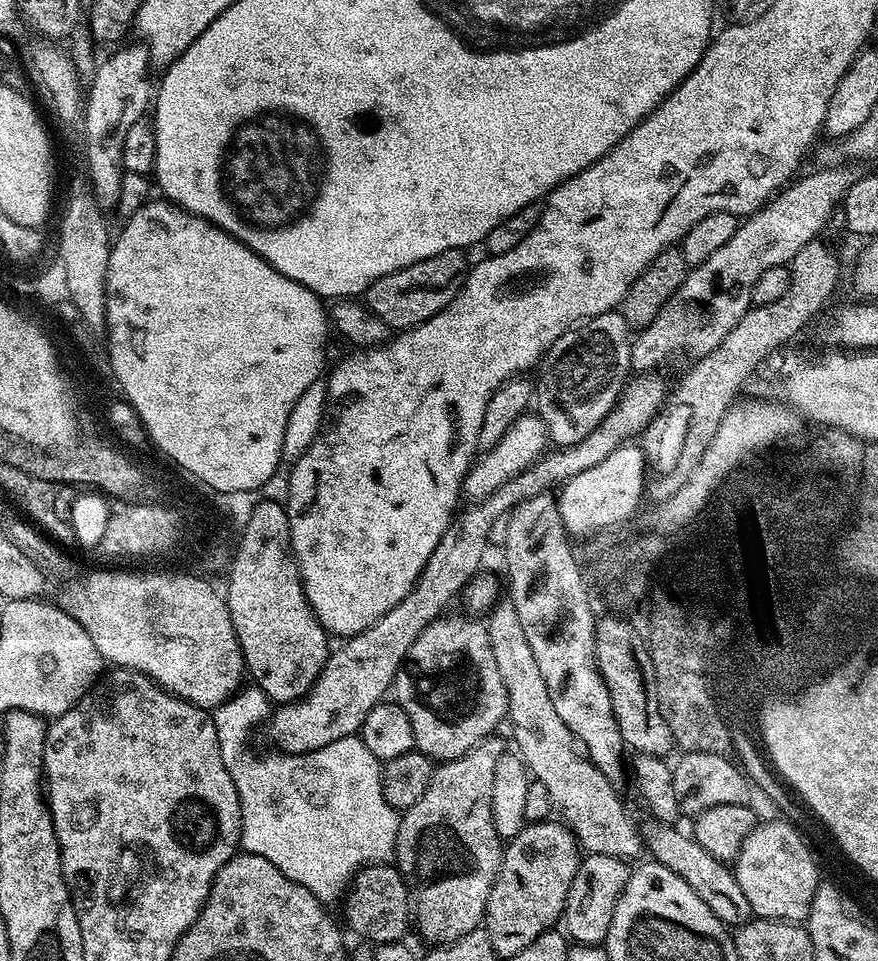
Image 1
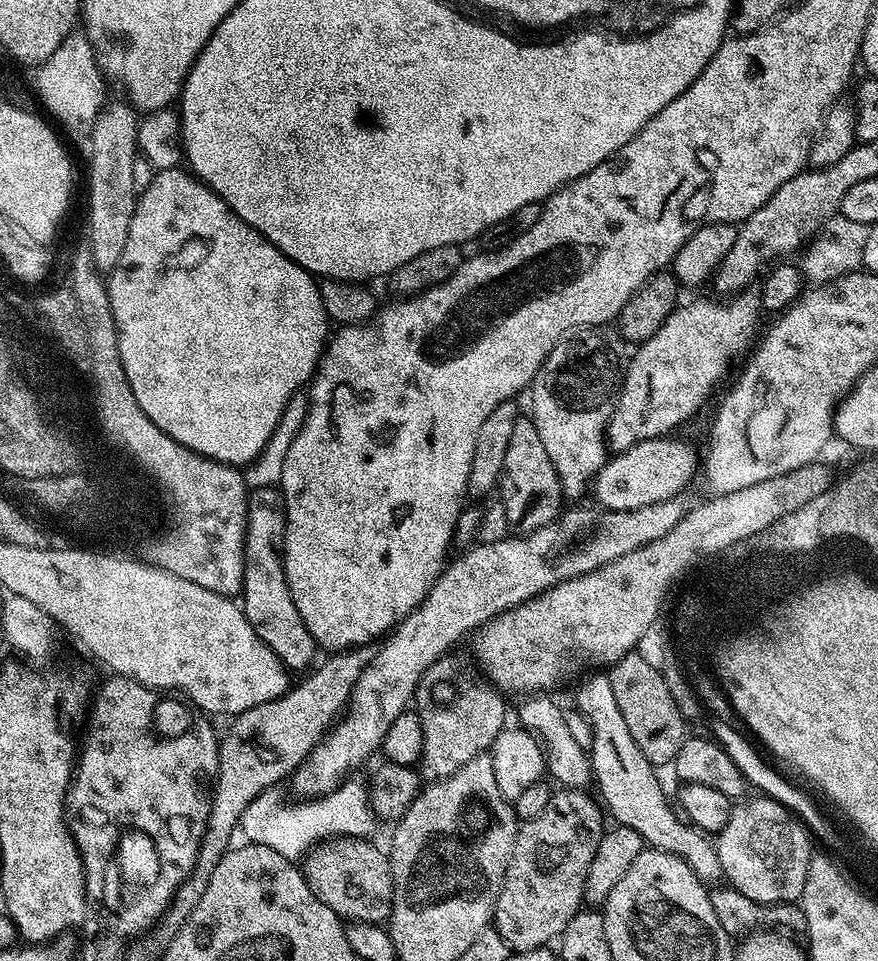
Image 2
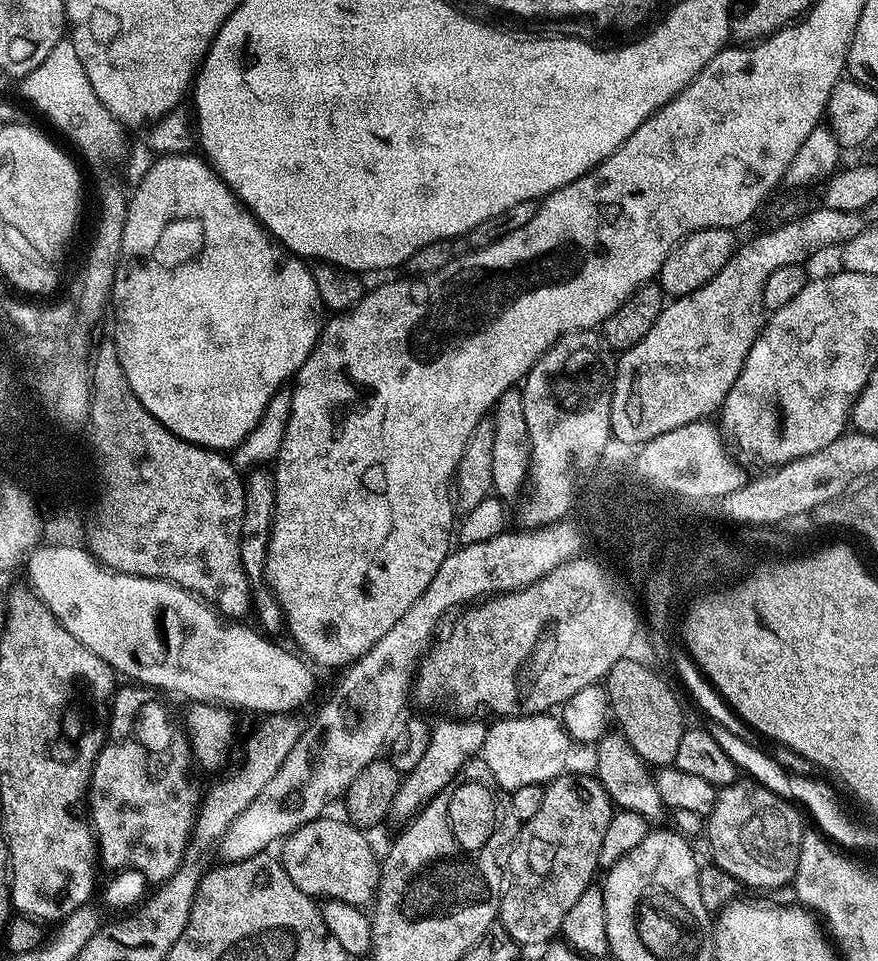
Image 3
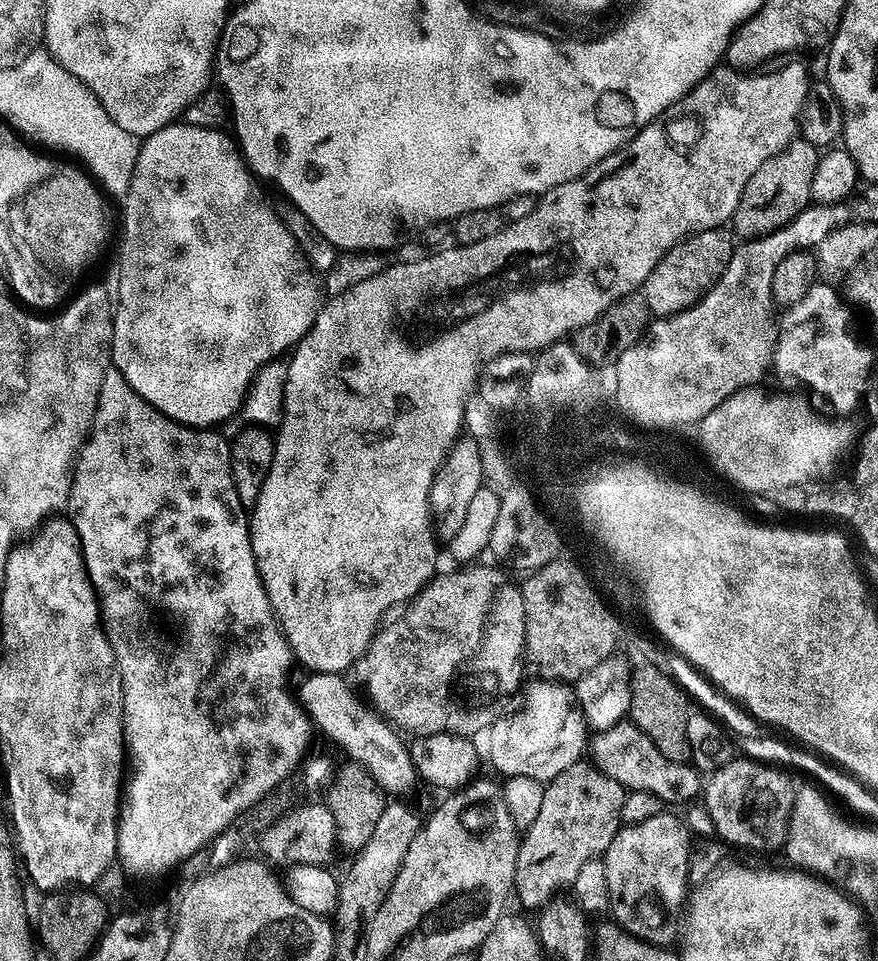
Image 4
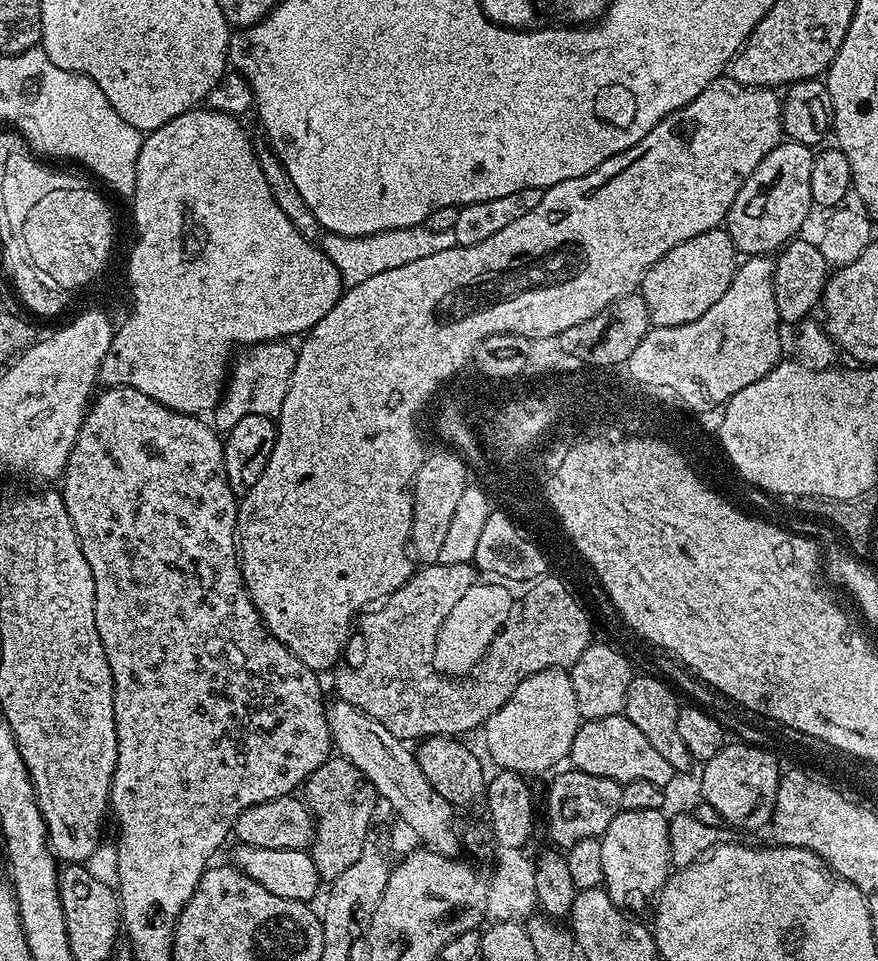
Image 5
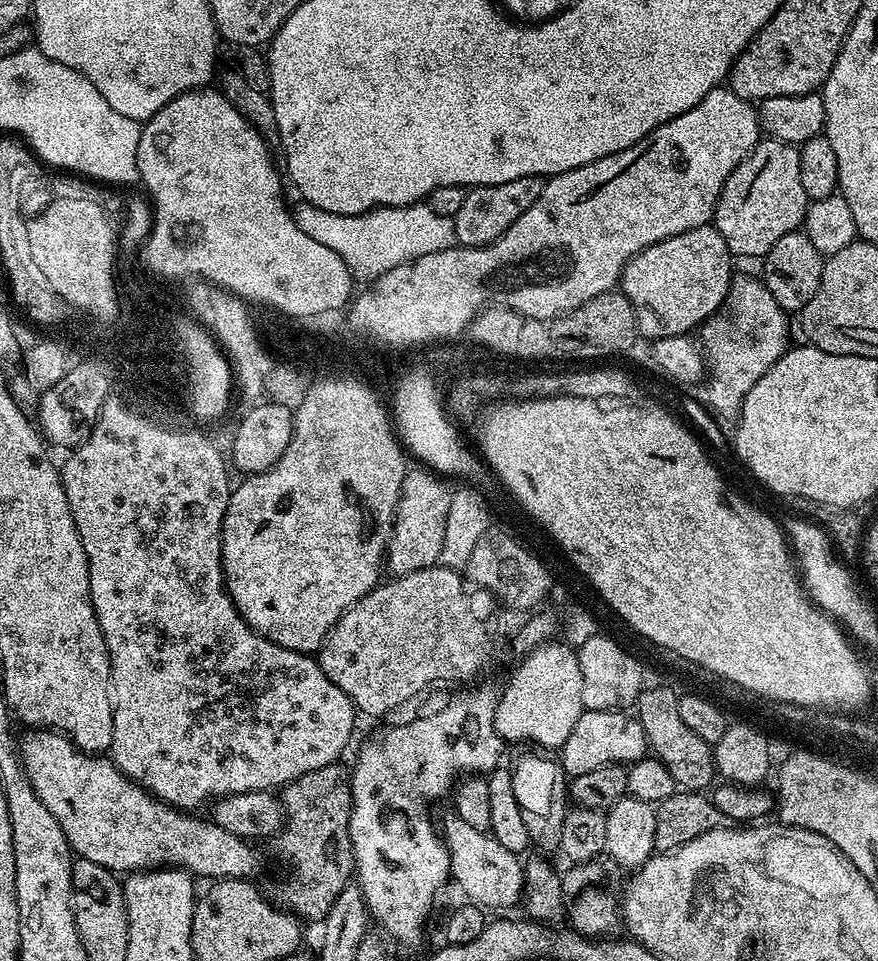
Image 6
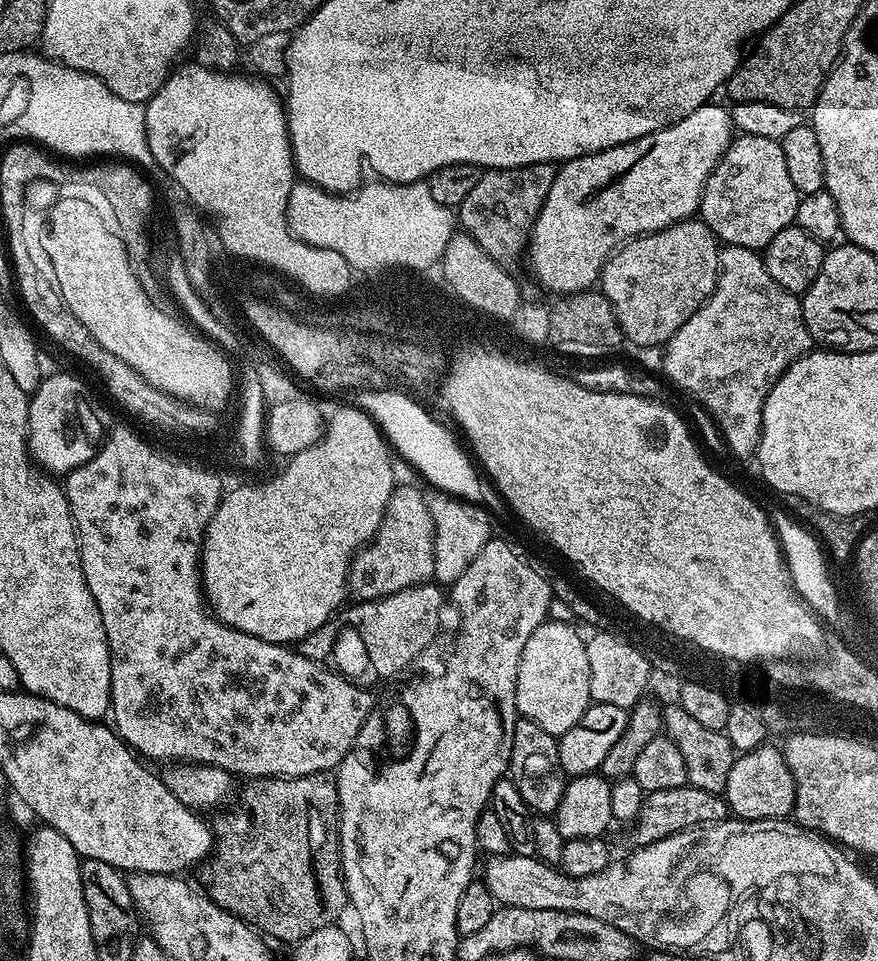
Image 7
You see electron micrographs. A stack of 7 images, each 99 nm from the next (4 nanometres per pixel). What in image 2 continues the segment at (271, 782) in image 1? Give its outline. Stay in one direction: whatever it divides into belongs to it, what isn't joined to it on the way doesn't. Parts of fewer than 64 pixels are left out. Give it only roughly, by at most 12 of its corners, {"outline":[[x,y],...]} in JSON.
{"outline":[[355,778],[284,804],[267,788],[242,814],[250,844],[296,862],[323,841],[371,837]]}

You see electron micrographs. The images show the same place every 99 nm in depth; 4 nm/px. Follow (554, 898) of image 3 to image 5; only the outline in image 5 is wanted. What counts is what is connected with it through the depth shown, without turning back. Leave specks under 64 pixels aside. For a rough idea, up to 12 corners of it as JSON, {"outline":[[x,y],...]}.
{"outline":[[575,770],[548,788],[548,836],[560,850],[603,836],[624,785]]}

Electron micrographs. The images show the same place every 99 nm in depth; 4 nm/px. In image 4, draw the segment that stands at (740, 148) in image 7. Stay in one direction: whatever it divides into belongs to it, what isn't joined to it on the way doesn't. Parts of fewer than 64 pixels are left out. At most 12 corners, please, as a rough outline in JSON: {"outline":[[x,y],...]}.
{"outline":[[797,138],[750,178],[734,217],[765,236],[813,203],[822,155]]}

